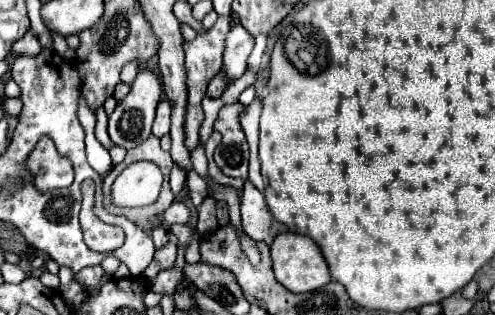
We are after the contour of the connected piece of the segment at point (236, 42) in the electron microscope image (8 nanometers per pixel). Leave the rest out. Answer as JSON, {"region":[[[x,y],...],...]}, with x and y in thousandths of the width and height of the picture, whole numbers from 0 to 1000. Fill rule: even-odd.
{"region":[[[491,79],[467,86],[459,111],[455,175],[451,175],[451,219],[467,257],[475,257],[495,232],[499,187],[511,162],[511,143],[515,143],[515,124],[507,117],[507,105],[499,105],[499,92],[491,92]]]}

